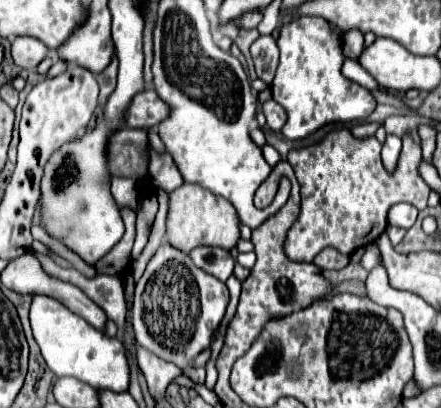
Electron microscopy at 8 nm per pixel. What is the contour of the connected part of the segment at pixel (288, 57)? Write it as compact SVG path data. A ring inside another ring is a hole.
M302 16L290 24L284 24L278 36L278 48L279 63L270 88L272 98L288 112L288 122L282 128L282 134L288 140L304 140L332 122L364 120L376 110L376 100L370 90L344 78L342 38L330 28L326 20ZM296 78L302 78L302 88L294 86Z

